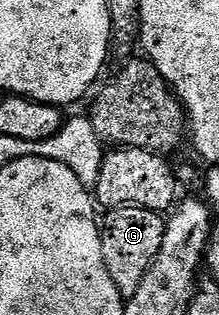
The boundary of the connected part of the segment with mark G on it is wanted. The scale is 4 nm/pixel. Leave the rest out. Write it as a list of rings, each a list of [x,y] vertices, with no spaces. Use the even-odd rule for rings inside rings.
[[[113,208],[101,220],[101,250],[105,254],[105,270],[109,270],[109,278],[117,286],[124,298],[137,294],[141,282],[145,282],[145,274],[149,274],[149,266],[157,258],[161,250],[161,242],[165,238],[168,221],[158,212],[148,208]]]

